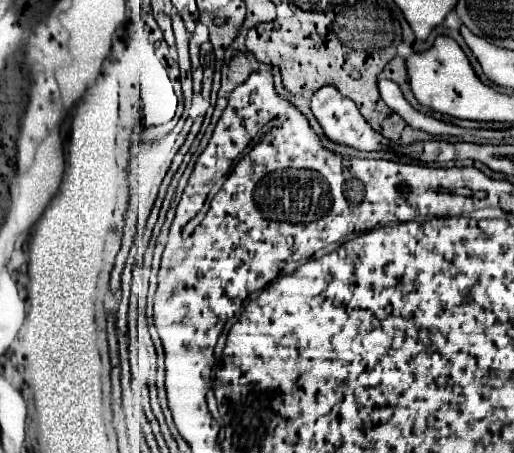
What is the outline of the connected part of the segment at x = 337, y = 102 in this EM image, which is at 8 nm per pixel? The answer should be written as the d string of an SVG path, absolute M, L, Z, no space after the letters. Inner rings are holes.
M324 85L320 87L314 95L312 95L312 113L314 117L318 119L318 123L322 125L326 137L334 143L340 143L340 145L348 145L348 147L354 147L354 149L360 149L360 151L378 151L380 147L380 141L382 141L382 135L378 131L374 131L366 119L360 115L356 103L344 95L340 95L340 91L332 85Z

